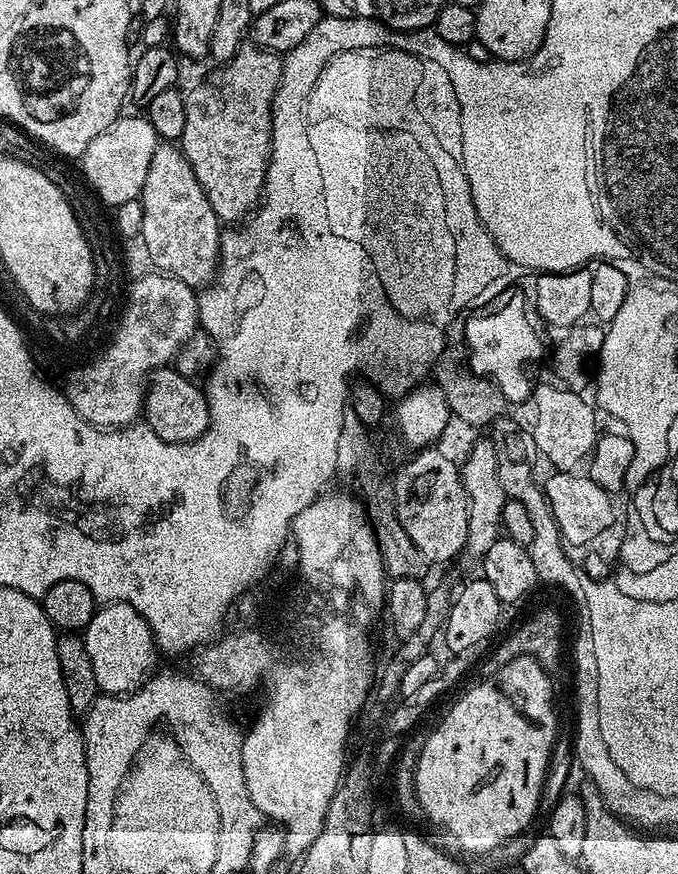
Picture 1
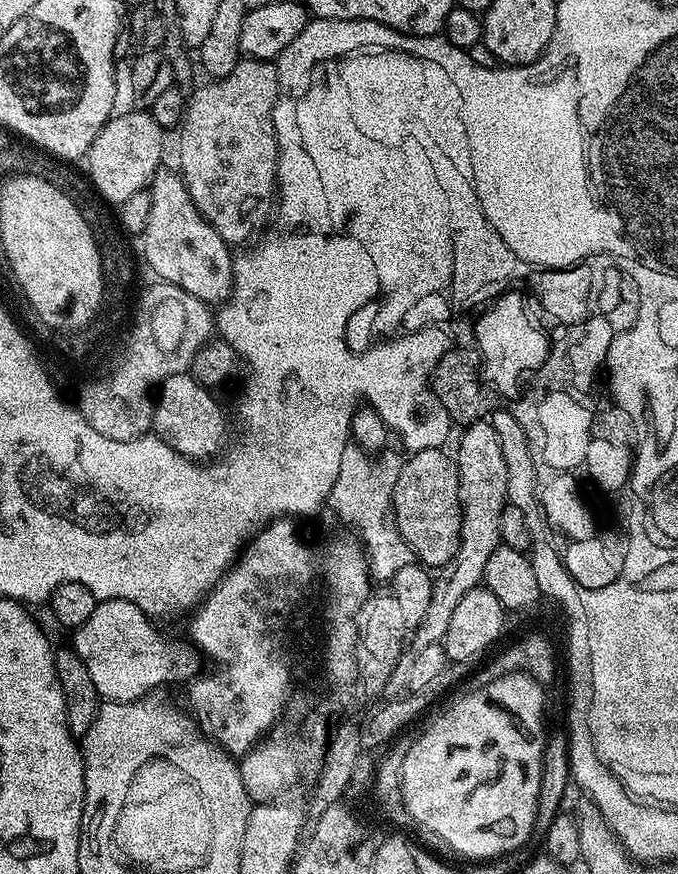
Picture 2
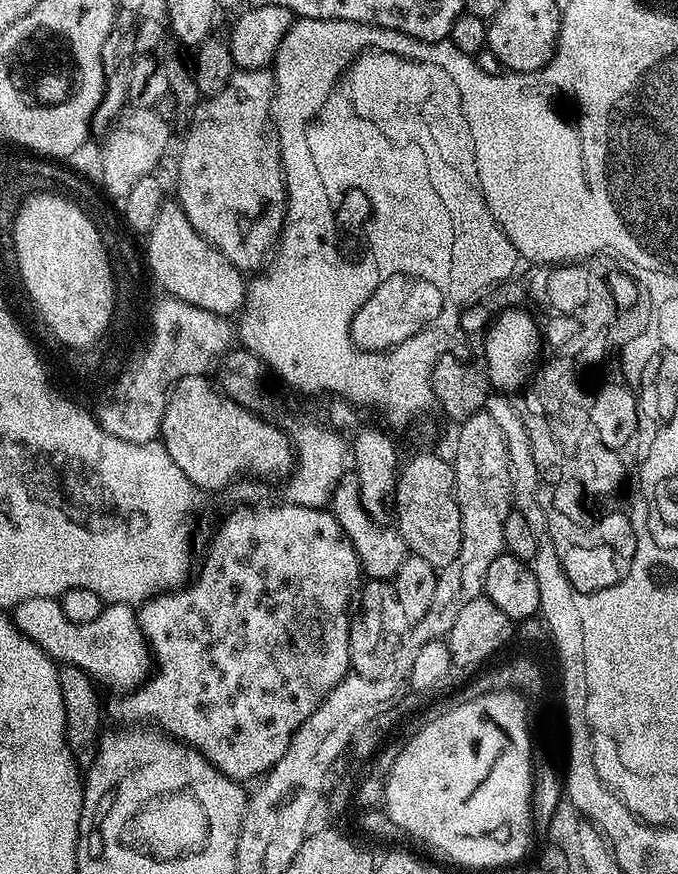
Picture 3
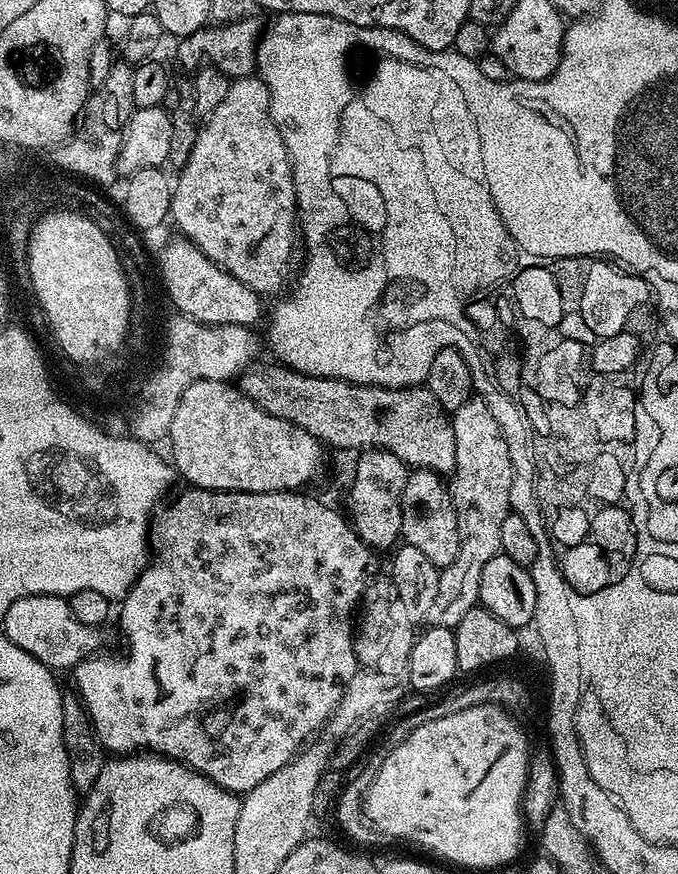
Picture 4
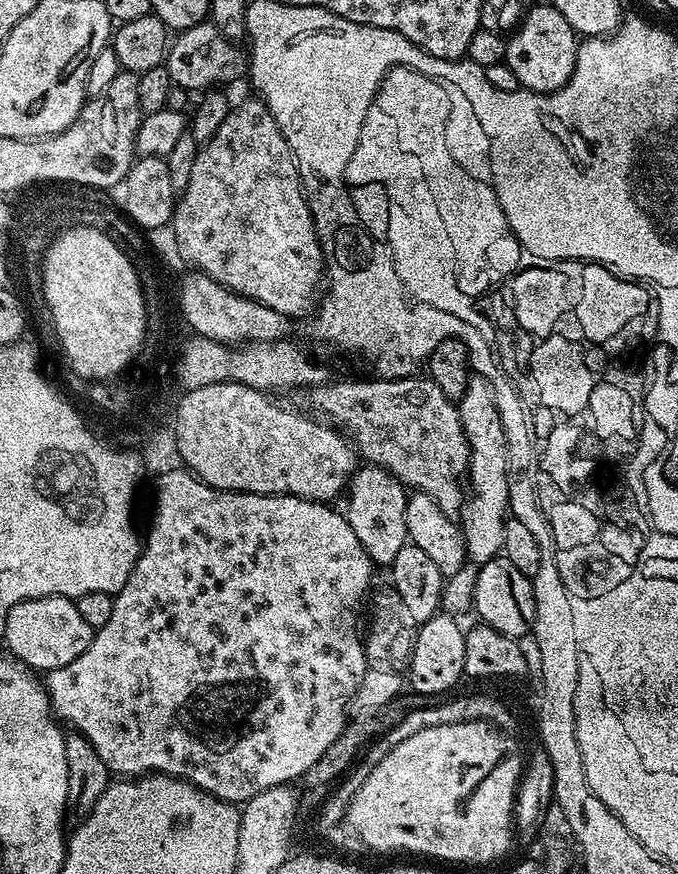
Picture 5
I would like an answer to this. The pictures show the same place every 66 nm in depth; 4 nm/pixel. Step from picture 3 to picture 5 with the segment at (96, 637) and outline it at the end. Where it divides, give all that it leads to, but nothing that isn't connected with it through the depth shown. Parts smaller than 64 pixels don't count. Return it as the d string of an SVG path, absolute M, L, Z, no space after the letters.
M43 596L18 602L18 606L6 614L6 630L2 633L2 640L9 648L5 649L12 659L20 660L37 673L46 674L50 670L58 670L58 666L66 666L66 662L74 662L74 658L86 650L93 635L93 629L82 619L82 614L78 614L73 597Z

